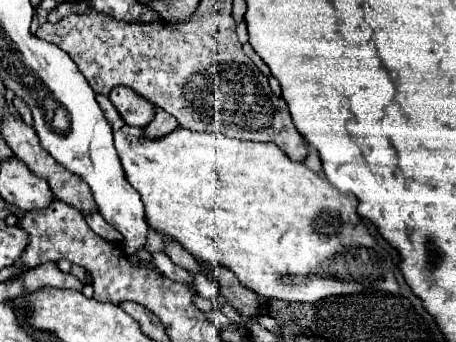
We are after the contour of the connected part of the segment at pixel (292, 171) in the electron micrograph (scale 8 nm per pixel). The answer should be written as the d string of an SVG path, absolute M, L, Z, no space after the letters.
M124 125L122 129L114 131L114 147L120 155L120 163L124 169L124 175L128 183L140 193L142 203L146 207L146 219L150 227L170 239L174 239L182 249L186 249L190 255L212 263L216 267L226 267L230 269L236 279L250 291L254 291L260 297L266 299L282 299L282 301L300 301L300 303L312 303L324 297L332 295L346 295L352 291L366 291L366 289L378 289L378 291L388 291L396 293L398 283L396 283L396 271L400 265L400 255L378 235L370 235L366 225L362 223L362 217L356 213L358 201L354 195L344 195L338 191L326 177L316 175L310 171L304 163L294 163L288 159L288 155L276 147L274 143L256 143L256 141L242 141L234 137L226 137L222 133L192 133L188 129L176 129L164 137L158 139L148 139L144 137L144 131L138 127Z

